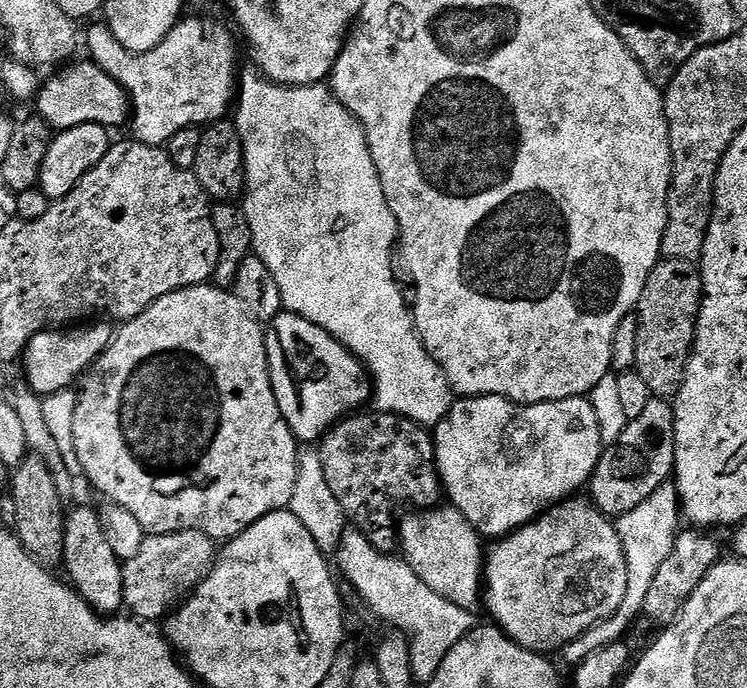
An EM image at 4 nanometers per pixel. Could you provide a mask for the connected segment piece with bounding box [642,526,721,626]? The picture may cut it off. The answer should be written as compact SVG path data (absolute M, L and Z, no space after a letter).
M688 526L677 531L676 541L670 550L666 562L658 566L658 574L654 574L654 582L644 599L643 619L653 620L659 626L667 626L674 622L676 615L686 606L690 594L698 590L698 582L706 578L706 574L721 559L720 544L715 540L713 533L701 530L695 526Z

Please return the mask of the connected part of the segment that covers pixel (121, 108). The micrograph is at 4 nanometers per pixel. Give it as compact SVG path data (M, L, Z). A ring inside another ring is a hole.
M76 63L61 67L57 76L41 83L40 91L34 97L35 115L46 121L48 127L56 132L65 132L83 124L100 124L109 130L115 130L119 124L127 125L130 120L130 105L128 94L120 83L110 78L110 74L106 74L106 70L102 70L97 64Z

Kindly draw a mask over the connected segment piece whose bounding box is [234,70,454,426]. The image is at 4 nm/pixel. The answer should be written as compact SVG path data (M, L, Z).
M251 70L239 77L238 80L238 99L234 104L234 123L238 134L240 135L240 141L244 147L244 191L242 193L242 211L244 216L248 219L248 225L250 226L250 234L252 235L252 252L258 258L262 258L262 262L266 262L266 266L270 266L270 274L274 274L274 282L278 282L278 290L282 294L282 302L284 303L284 308L287 311L292 312L296 316L305 316L310 322L314 322L314 326L322 326L322 330L326 330L326 334L330 334L334 337L337 342L340 343L344 348L348 348L353 352L358 359L360 359L361 364L364 365L371 381L372 381L372 395L371 399L374 401L375 411L378 412L389 412L395 416L405 416L410 418L416 424L423 424L425 426L435 426L444 419L444 416L453 406L454 403L454 393L451 386L448 384L448 379L443 370L438 366L438 362L432 357L429 352L424 349L424 344L420 340L420 335L416 332L416 326L414 323L413 313L410 311L410 304L404 301L404 296L400 293L400 284L396 281L396 272L392 269L392 252L394 256L394 249L398 244L398 229L396 226L396 219L394 214L390 210L390 206L386 202L386 194L382 190L382 182L378 178L378 170L374 166L374 158L370 154L368 149L368 143L366 142L366 134L364 133L364 128L361 126L360 121L356 119L352 113L346 110L346 106L342 106L342 102L338 102L338 98L332 93L331 87L325 86L324 84L307 84L306 86L290 86L289 84L276 84L273 80L265 78L259 71Z

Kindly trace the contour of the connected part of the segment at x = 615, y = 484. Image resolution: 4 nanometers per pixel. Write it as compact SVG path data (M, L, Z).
M654 398L646 402L638 418L629 420L620 437L601 451L590 481L590 499L599 512L609 518L624 516L669 483L676 466L675 417L676 409L667 399Z

